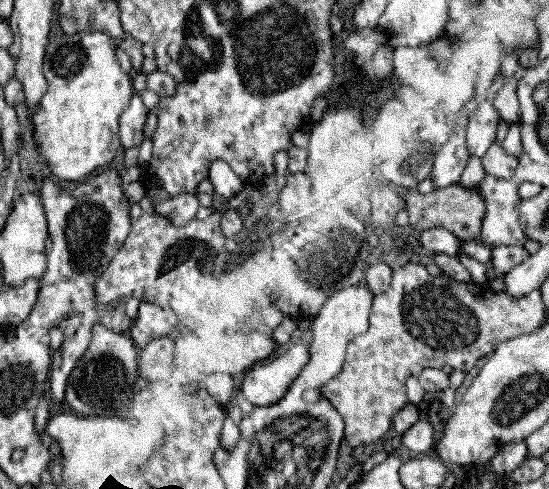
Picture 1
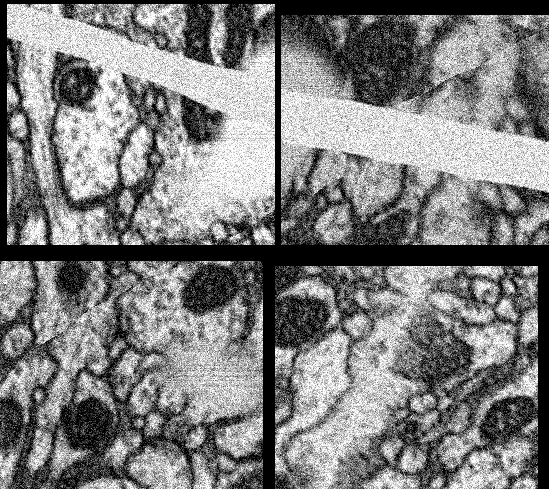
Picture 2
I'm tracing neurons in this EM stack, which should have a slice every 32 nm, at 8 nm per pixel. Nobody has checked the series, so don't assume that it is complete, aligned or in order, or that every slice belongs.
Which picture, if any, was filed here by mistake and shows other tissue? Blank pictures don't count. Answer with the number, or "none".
none

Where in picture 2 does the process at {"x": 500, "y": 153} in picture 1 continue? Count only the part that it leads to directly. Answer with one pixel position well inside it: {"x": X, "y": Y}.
{"x": 489, "y": 195}

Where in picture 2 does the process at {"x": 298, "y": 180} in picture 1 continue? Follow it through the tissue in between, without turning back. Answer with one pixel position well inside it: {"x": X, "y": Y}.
{"x": 335, "y": 228}

